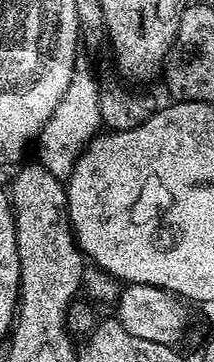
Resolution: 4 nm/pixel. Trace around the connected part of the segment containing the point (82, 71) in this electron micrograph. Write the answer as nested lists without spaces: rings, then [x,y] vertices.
[[[83,56],[76,57],[73,80],[69,80],[69,88],[65,88],[65,96],[61,96],[61,104],[57,104],[57,109],[53,112],[53,116],[49,116],[45,128],[39,133],[37,139],[39,165],[44,166],[60,180],[70,175],[80,154],[86,150],[88,142],[100,133],[103,126],[99,103],[100,89],[100,83],[95,83],[86,60]]]

